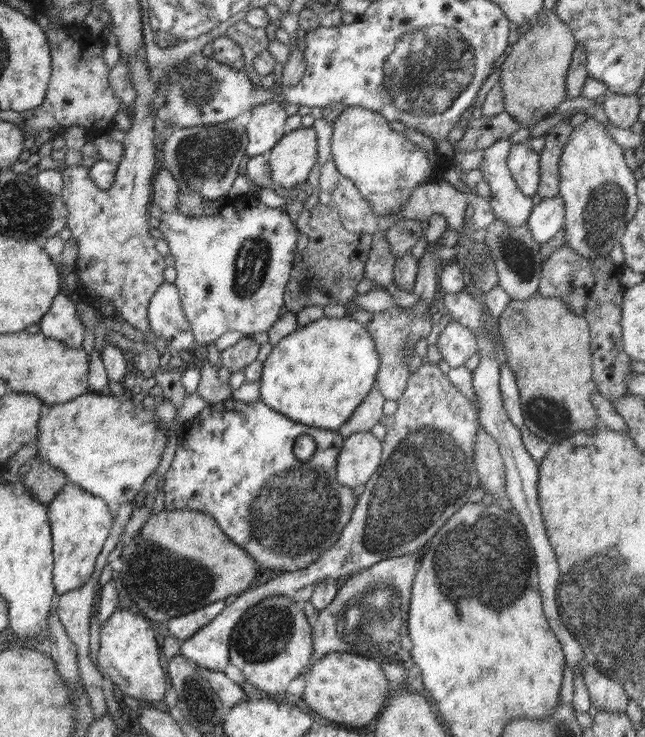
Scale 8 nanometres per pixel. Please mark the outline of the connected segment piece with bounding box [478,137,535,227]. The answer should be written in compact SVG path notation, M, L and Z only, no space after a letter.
M506 137L484 149L484 158L478 170L481 170L483 180L490 185L489 201L495 216L511 227L519 227L527 222L535 204L518 190L512 178L507 165L511 145L510 138Z

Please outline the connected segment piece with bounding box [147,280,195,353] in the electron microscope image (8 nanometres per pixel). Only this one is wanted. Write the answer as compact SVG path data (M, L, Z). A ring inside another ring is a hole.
M165 280L158 287L154 296L150 297L147 317L154 334L170 342L172 350L176 353L189 350L195 336L184 314L175 283Z

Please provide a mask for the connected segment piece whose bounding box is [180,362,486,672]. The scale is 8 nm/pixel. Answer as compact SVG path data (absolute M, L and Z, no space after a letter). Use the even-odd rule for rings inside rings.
M428 362L422 365L407 380L406 390L402 398L398 398L398 409L392 416L384 415L380 420L388 433L382 440L382 453L380 466L365 484L365 490L359 494L348 525L344 527L340 539L328 550L325 550L320 558L307 566L304 570L284 572L276 579L270 579L266 583L254 588L246 589L238 594L238 598L229 606L225 606L216 618L213 618L206 626L200 627L186 640L180 642L180 654L189 659L192 664L201 666L210 671L223 672L229 663L229 646L232 629L241 619L242 614L258 604L263 598L270 595L291 596L300 588L324 578L338 579L339 576L350 574L352 570L370 568L373 564L404 556L408 553L416 554L420 548L424 548L424 542L428 542L436 530L440 528L440 520L450 518L454 512L464 506L468 500L479 502L486 494L486 489L479 482L479 476L474 464L474 446L478 435L479 414L472 406L472 402L462 396L453 382L442 372L438 365ZM474 492L476 498L470 498L468 494Z

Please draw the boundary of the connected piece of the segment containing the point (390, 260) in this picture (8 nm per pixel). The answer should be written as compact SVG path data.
M384 235L375 236L365 264L365 276L380 284L390 294L394 294L392 290L398 290L393 277L395 259Z

